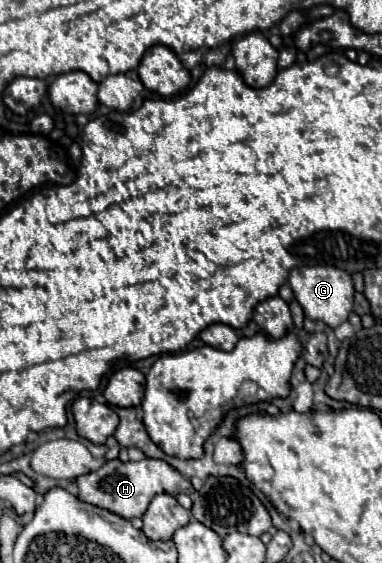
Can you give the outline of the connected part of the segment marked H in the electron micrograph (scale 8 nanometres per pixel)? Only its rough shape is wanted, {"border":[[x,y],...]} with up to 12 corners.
{"border":[[108,460],[78,478],[78,500],[126,520],[154,494],[194,492],[164,460]]}

